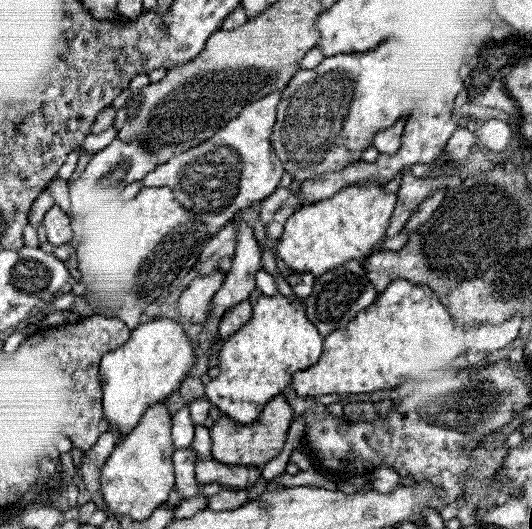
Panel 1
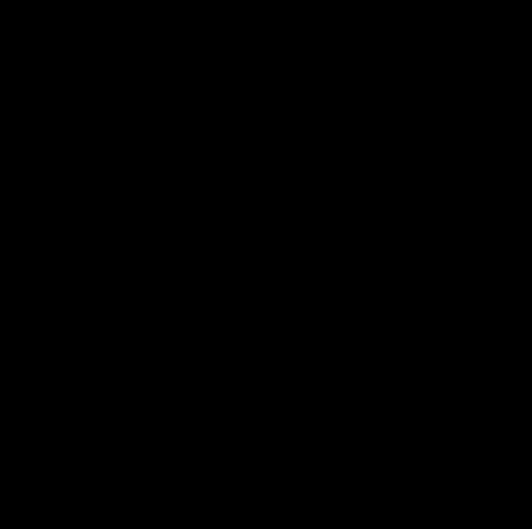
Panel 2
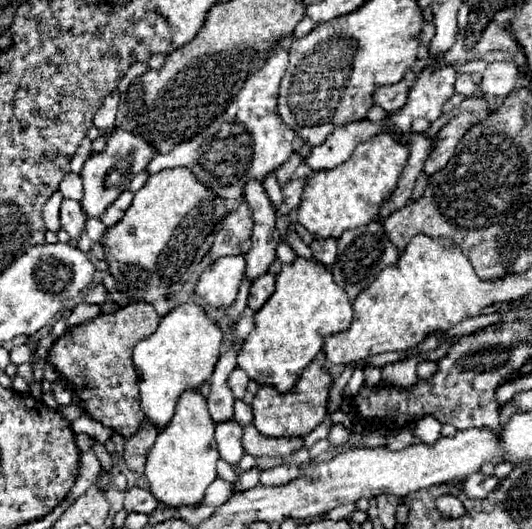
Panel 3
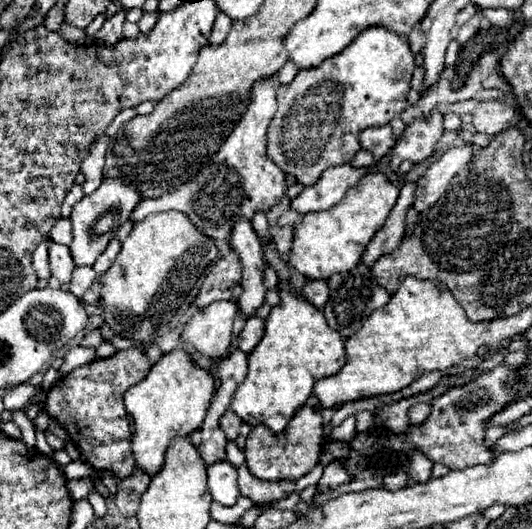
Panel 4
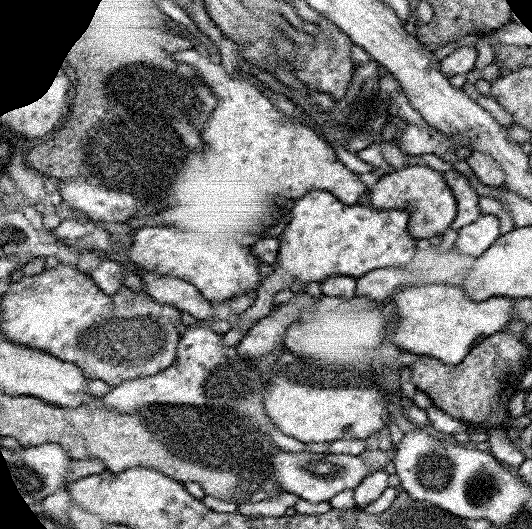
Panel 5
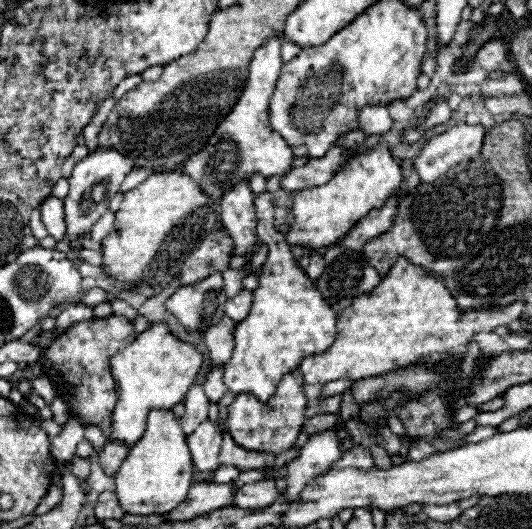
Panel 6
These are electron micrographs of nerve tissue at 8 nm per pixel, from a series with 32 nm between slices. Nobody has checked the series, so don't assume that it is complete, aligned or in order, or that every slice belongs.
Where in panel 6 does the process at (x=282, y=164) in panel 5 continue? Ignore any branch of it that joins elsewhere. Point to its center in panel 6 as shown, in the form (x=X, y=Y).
(x=410, y=316)

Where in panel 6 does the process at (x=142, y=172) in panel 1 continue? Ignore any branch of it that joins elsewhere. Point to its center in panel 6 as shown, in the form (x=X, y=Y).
(x=96, y=179)

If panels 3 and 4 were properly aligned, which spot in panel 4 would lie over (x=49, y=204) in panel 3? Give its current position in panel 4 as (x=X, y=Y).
(x=40, y=250)

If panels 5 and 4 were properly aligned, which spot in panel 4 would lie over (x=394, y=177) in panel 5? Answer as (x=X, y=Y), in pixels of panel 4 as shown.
(x=314, y=438)

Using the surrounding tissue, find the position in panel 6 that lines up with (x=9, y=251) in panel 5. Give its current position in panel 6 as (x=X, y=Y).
(x=454, y=51)

